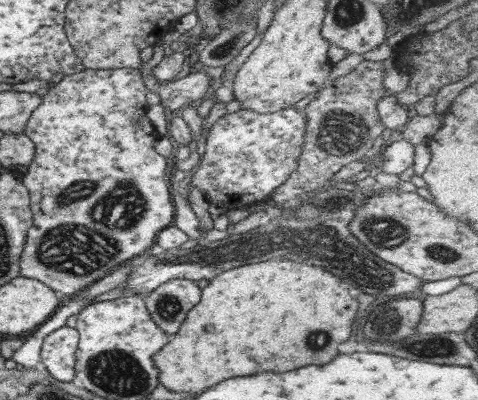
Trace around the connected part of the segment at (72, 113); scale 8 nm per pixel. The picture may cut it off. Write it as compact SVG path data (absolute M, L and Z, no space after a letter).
M128 67L117 69L92 70L82 69L70 76L64 76L57 84L50 83L41 91L42 100L39 106L31 113L29 120L23 126L23 136L34 143L34 156L26 165L24 174L19 174L22 184L29 194L29 210L32 214L32 223L28 227L24 250L20 253L19 274L37 280L53 290L57 295L72 296L97 280L104 278L108 272L121 262L134 259L147 252L155 242L155 236L168 225L172 224L174 210L170 183L164 177L169 159L162 157L154 151L154 141L159 136L155 133L152 123L146 118L147 103L143 78L139 69Z

